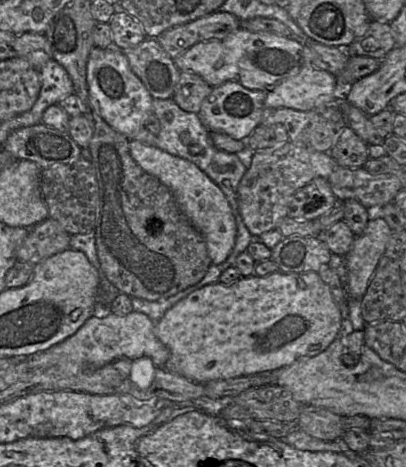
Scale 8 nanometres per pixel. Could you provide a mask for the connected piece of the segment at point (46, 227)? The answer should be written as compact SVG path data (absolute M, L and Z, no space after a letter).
M48 217L33 227L25 228L29 229L29 234L17 250L18 262L27 262L34 266L40 261L70 248L71 235L63 229L58 221L52 218Z

